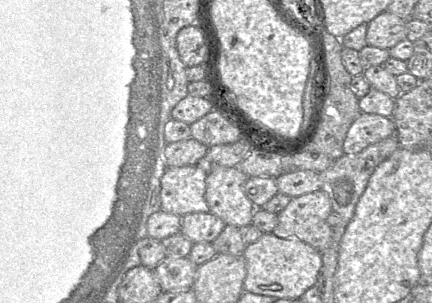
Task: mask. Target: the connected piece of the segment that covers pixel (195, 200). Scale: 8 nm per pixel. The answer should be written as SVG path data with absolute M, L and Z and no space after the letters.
M198 164L168 167L161 180L162 210L181 217L210 212L205 197L207 176Z

